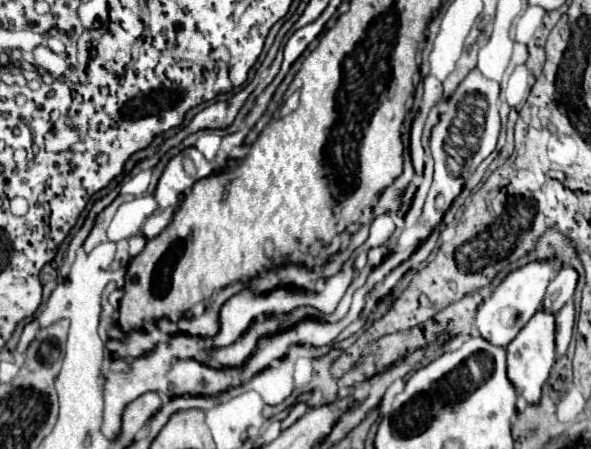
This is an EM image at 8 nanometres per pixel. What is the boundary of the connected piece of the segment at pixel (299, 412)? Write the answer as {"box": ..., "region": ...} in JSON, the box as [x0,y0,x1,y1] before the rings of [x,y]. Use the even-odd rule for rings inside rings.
{"box":[281,402,311,428],"region":[[[297,402],[297,404],[293,406],[293,410],[289,412],[289,416],[281,422],[281,428],[289,428],[289,426],[291,426],[295,420],[299,420],[299,418],[309,410],[309,408],[311,408],[311,406],[307,406],[305,402]]]}

